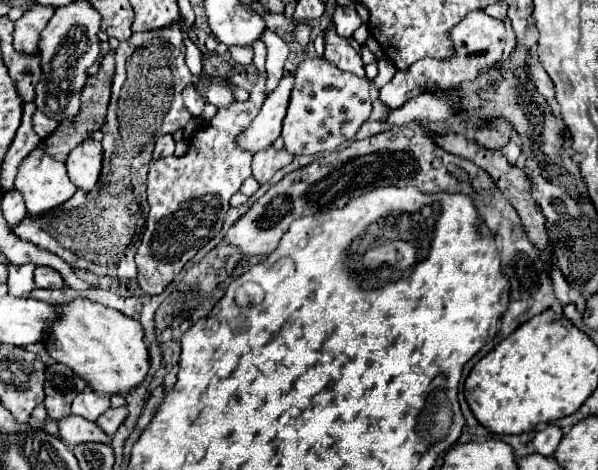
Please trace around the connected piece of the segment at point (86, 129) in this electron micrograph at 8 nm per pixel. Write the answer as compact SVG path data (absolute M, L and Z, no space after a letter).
M108 52L100 64L100 70L98 74L94 76L88 76L84 88L82 88L82 94L80 94L80 110L76 114L74 120L64 120L64 124L58 124L58 128L44 140L44 146L46 146L46 154L56 158L58 162L64 162L66 156L82 142L86 140L92 132L98 132L102 126L104 126L104 120L106 120L106 110L108 110L108 104L110 104L110 88L112 88L112 76L114 76L114 54Z

